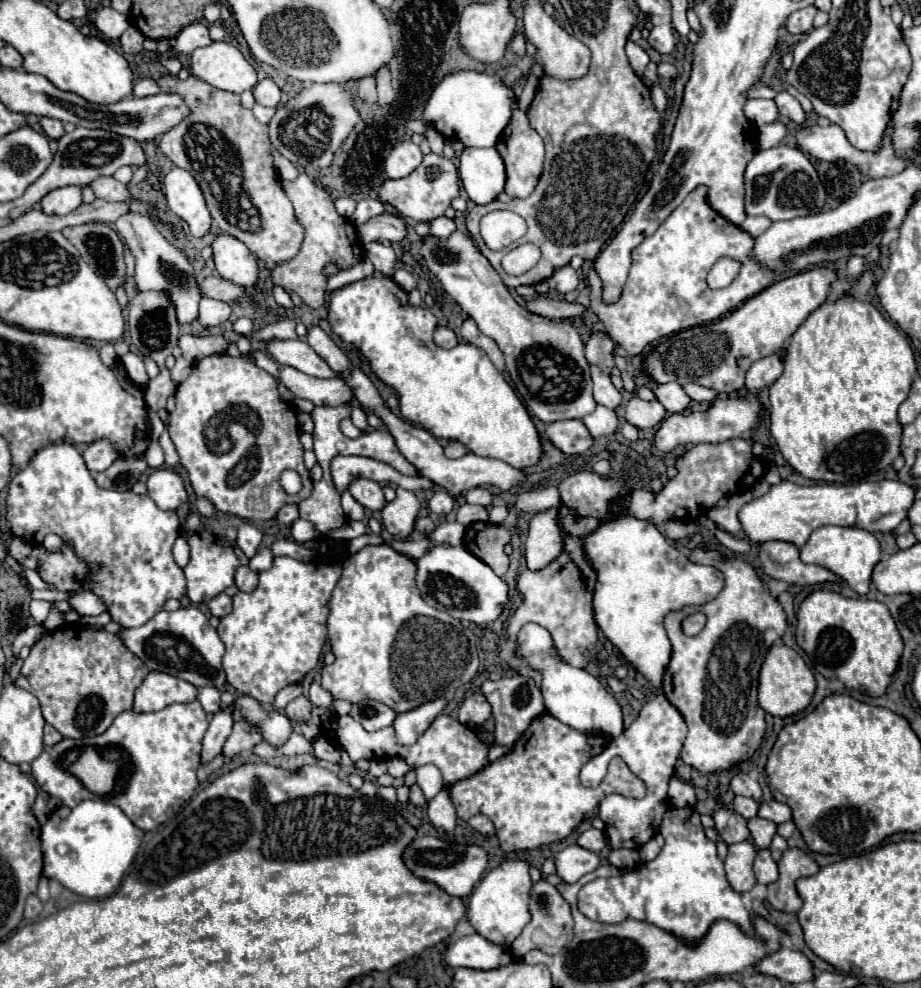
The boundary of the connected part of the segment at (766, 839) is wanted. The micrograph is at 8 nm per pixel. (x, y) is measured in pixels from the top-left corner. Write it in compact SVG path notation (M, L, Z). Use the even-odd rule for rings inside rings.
M754 817L748 821L748 829L752 833L752 839L754 839L754 845L760 847L760 849L766 849L770 847L772 843L772 837L776 835L776 823L770 823L768 819L762 819L762 817Z

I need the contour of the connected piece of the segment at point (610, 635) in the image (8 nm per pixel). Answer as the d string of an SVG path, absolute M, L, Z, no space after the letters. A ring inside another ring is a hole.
M632 515L602 521L602 525L584 539L584 551L596 571L592 605L598 629L652 687L660 687L666 663L670 663L670 641L662 625L664 615L714 599L714 595L722 591L722 571L692 563L658 527Z

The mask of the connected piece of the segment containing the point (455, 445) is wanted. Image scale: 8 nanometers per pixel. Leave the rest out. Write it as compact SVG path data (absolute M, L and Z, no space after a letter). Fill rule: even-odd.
M450 441L446 447L444 447L444 455L450 457L450 459L458 459L462 455L466 455L466 447L458 441Z

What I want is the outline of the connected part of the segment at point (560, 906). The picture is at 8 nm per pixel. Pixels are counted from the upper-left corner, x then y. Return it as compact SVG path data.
M544 879L532 885L532 893L530 895L532 895L532 899L530 899L532 921L522 929L522 933L512 943L510 949L512 949L514 957L522 957L522 955L526 955L526 951L532 951L532 949L540 949L540 951L544 951L548 955L556 955L572 939L574 919L572 919L572 913L570 913L570 905L566 903L566 899L562 899L558 889L554 885L550 885L548 881L544 881Z

